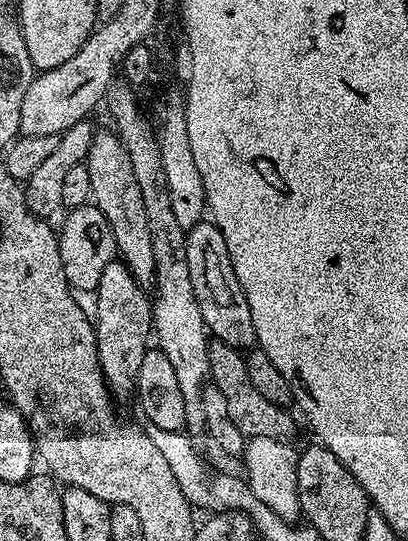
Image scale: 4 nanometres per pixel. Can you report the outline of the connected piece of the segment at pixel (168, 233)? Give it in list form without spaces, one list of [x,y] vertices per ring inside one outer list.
[[[117,82],[106,94],[103,104],[104,107],[109,107],[109,116],[113,119],[112,131],[116,132],[121,139],[121,145],[125,148],[127,158],[131,158],[131,167],[135,178],[139,182],[139,191],[143,193],[143,203],[145,209],[147,209],[147,219],[149,219],[151,229],[151,247],[155,250],[155,282],[153,283],[155,295],[152,297],[155,344],[163,354],[167,354],[167,358],[171,361],[171,367],[175,370],[175,378],[179,382],[179,390],[183,390],[185,423],[190,433],[197,434],[205,427],[201,395],[204,394],[209,380],[209,345],[211,337],[208,328],[205,327],[203,322],[199,302],[195,302],[195,286],[191,286],[191,270],[187,270],[187,246],[185,245],[187,229],[179,226],[179,221],[175,219],[171,207],[171,194],[167,191],[167,178],[163,175],[163,158],[159,150],[155,124],[154,121],[152,124],[145,117],[144,110],[137,105],[136,95],[138,96],[138,93],[130,85]]]

